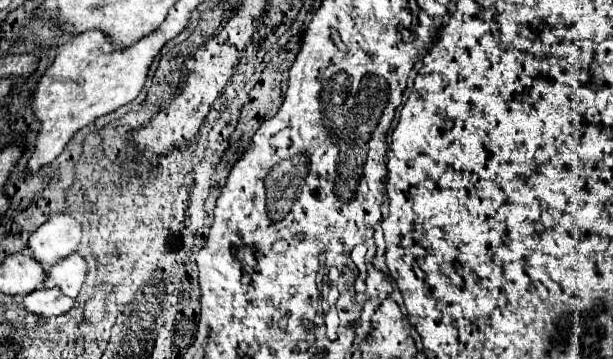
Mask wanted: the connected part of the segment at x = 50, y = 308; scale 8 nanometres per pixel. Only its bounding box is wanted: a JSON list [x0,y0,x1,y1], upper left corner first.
[23,287,75,315]

